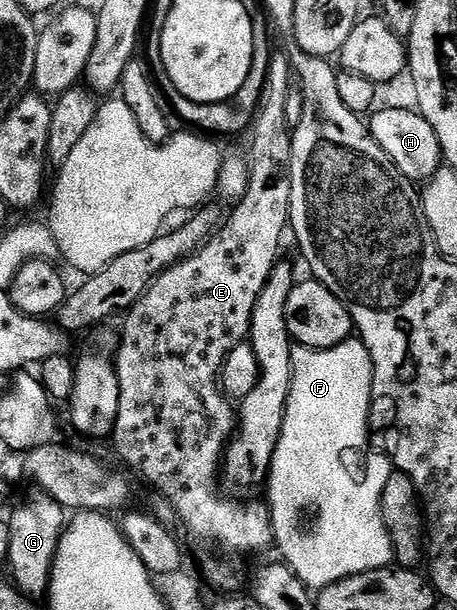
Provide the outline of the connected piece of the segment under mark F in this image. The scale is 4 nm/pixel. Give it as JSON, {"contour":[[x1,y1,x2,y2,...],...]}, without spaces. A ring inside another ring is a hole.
{"contour":[[351,338,338,344,335,348,303,348,301,346,292,347,292,382,290,383,290,397,286,403,286,413,282,423,282,437,278,440,278,445,274,451,274,457,270,463,270,475,268,477,268,489,270,488,270,521,274,531,274,544,281,559,289,568,294,571,311,590,321,590,332,582,340,582,349,576,355,576,368,570,385,568,391,563,395,556,397,563,403,568,417,569,418,563,424,560,424,513,420,507,418,491,408,478,408,474,394,470,392,464,385,455,373,456,366,452,366,431,371,431,370,423,370,395,372,394,372,382,374,381,374,367,372,358,360,338],[306,512,314,515,314,521,310,528,298,528,306,520]]}

